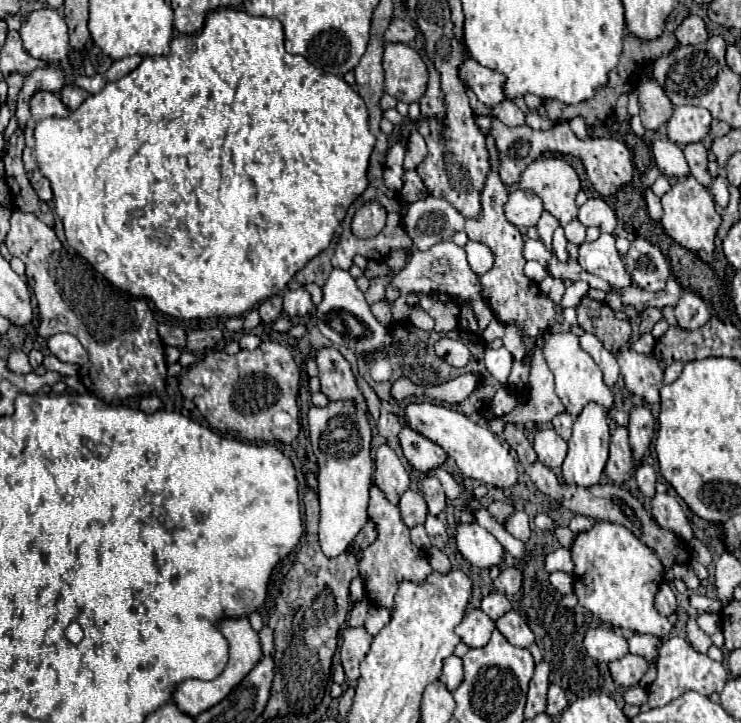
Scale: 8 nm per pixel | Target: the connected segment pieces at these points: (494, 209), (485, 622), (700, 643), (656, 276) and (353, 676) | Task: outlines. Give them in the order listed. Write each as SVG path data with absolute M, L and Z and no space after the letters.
M485 132L485 144L489 150L491 168L487 174L487 182L481 190L481 214L479 214L479 218L467 220L465 232L471 240L487 244L495 256L493 268L485 276L479 278L481 286L483 286L483 296L487 298L487 304L491 306L495 318L503 324L509 324L509 322L521 324L521 332L525 332L525 340L533 340L533 344L535 344L539 334L545 328L555 324L555 304L547 296L539 294L539 286L533 280L529 280L523 272L523 266L525 266L525 258L521 254L523 236L517 226L513 226L505 220L505 214L503 214L503 204L507 200L507 188L499 178L499 150L489 132Z
M471 610L455 632L469 648L481 648L489 642L493 630L495 630L495 622L483 610Z
M691 618L691 620L687 622L687 640L689 640L691 646L693 646L697 652L701 652L701 654L705 654L705 652L709 650L709 646L713 644L711 638L695 624L695 618Z
M635 238L625 254L625 268L633 282L645 290L663 290L671 274L671 266L659 246L653 246L645 238Z
M347 626L343 630L343 642L341 642L341 664L343 664L343 670L345 670L345 676L353 682L359 680L359 664L361 660L365 658L365 654L369 652L369 646L373 642L373 636L363 628L353 628L353 626Z

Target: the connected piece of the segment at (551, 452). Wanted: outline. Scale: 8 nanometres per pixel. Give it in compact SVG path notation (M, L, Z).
M553 428L539 430L535 434L533 448L537 452L537 458L549 468L561 468L567 456L567 442Z

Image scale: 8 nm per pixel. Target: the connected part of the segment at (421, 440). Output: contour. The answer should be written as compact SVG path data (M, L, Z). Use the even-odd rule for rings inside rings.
M405 424L399 432L399 442L401 442L401 450L403 456L407 458L407 462L419 470L419 472L429 472L435 470L439 466L443 466L447 454L445 450L435 444L433 440L425 438L423 434L419 434L417 430L413 430L409 424Z

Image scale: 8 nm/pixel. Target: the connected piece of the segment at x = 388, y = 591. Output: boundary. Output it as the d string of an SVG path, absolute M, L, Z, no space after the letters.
M373 484L371 486L371 498L369 498L369 518L375 520L379 536L377 540L363 552L359 552L359 570L361 570L361 578L365 582L365 592L367 598L371 600L371 604L375 606L383 606L383 608L393 608L393 596L397 592L399 582L403 580L413 580L413 582L421 582L425 580L425 576L433 570L427 558L427 552L417 548L411 538L409 538L409 528L405 526L399 506L391 504L385 494Z

